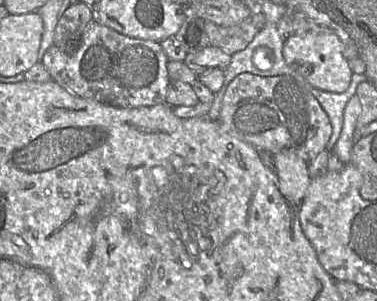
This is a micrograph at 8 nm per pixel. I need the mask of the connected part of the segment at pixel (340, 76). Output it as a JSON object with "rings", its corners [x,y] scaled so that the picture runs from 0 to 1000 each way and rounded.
{"rings":[[[817,106],[756,130],[751,189],[764,219],[793,243],[833,292],[881,306],[915,306],[934,259],[923,199],[910,186],[910,146],[883,110]]]}

